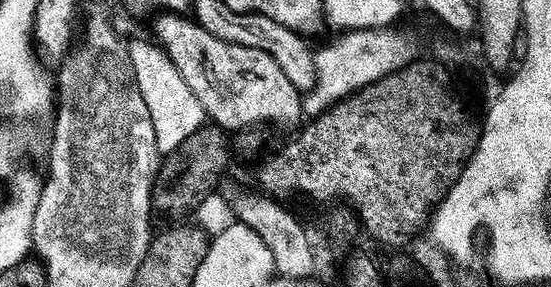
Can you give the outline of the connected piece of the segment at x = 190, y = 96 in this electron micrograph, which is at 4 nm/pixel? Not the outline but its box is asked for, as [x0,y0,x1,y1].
[126,40,205,154]

